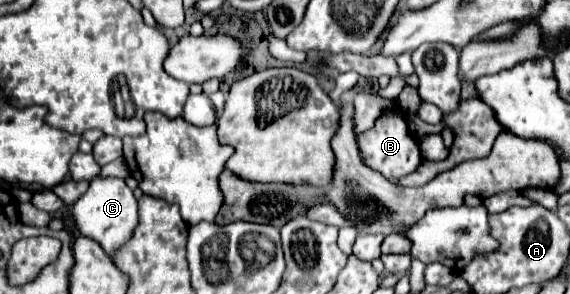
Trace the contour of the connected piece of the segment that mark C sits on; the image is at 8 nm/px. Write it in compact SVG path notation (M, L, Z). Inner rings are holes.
M94 178L86 194L70 208L70 218L80 234L96 240L112 258L132 238L138 226L138 200L120 178Z

